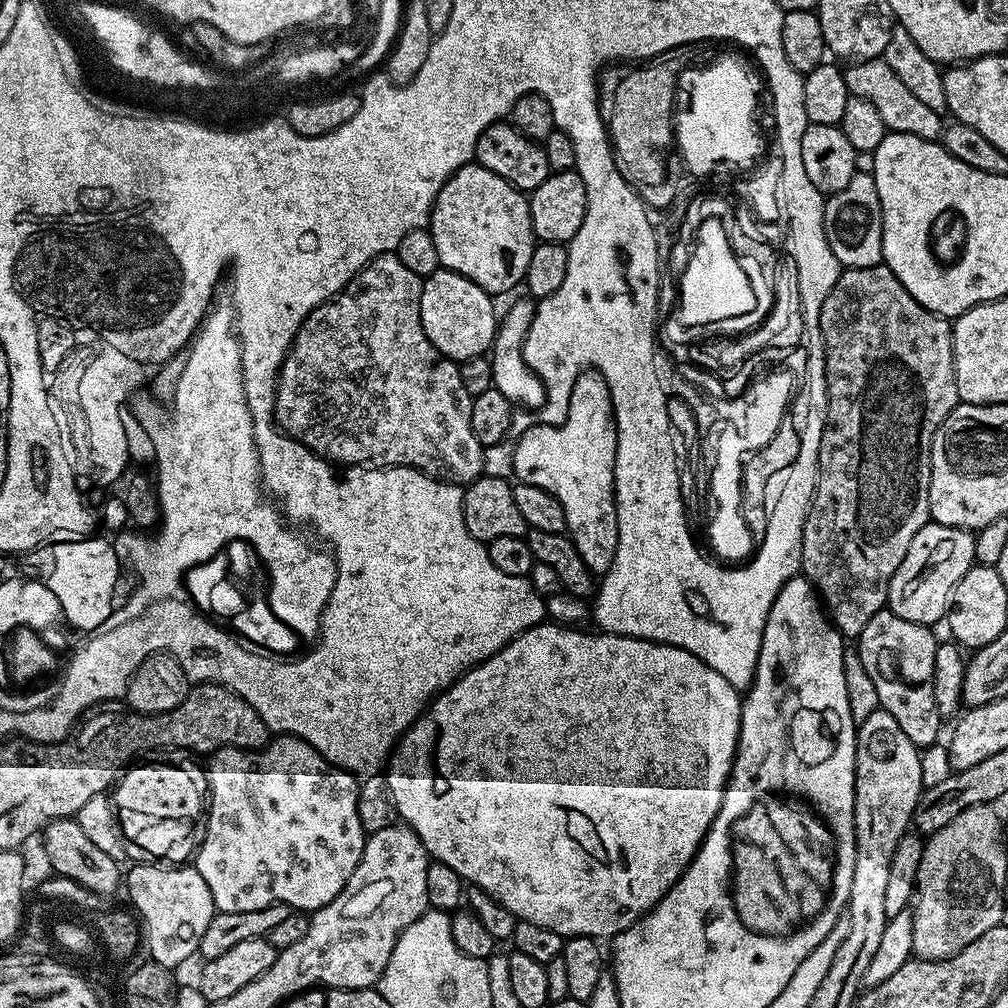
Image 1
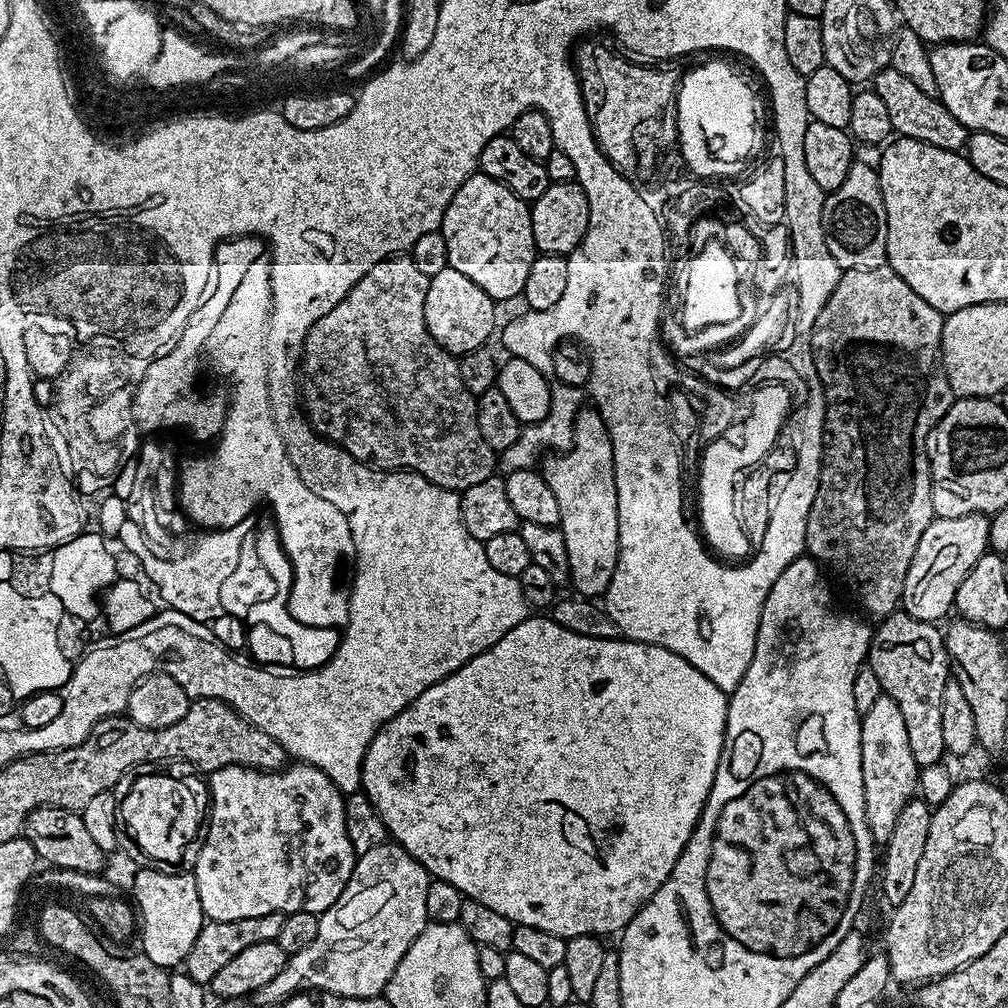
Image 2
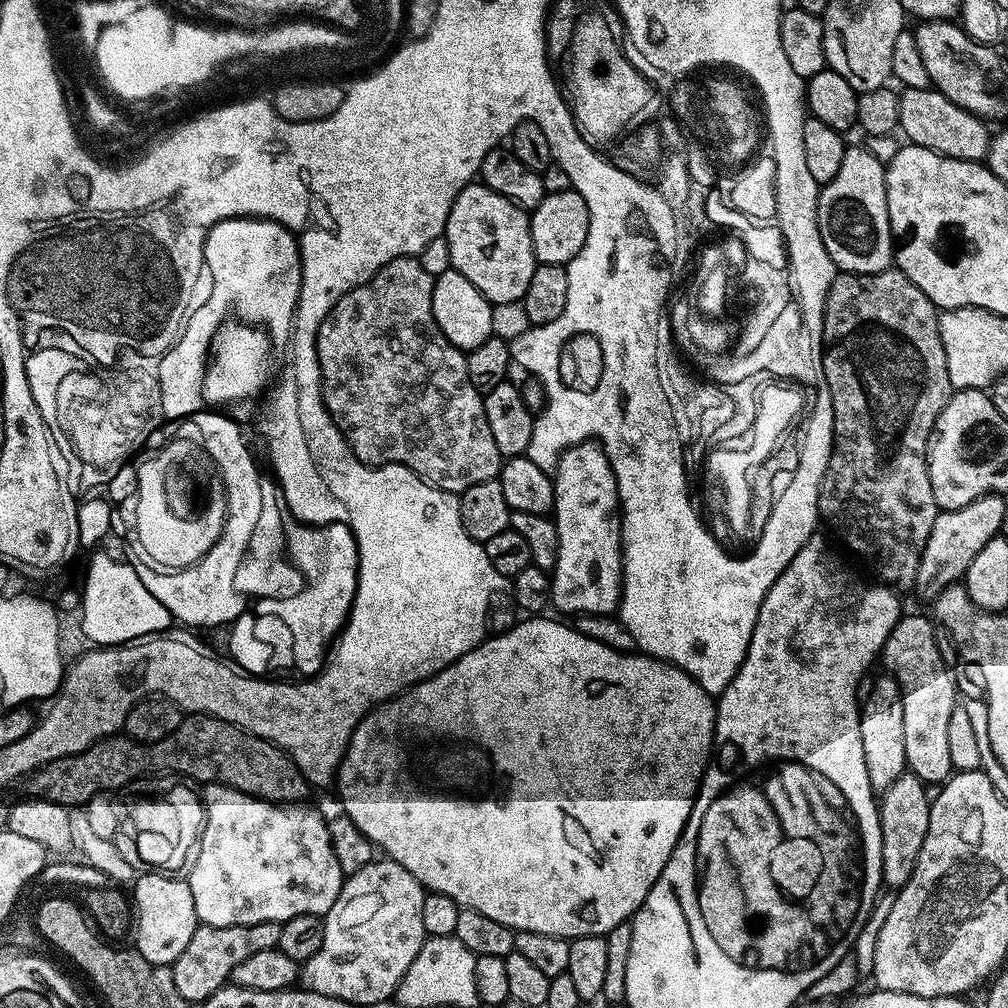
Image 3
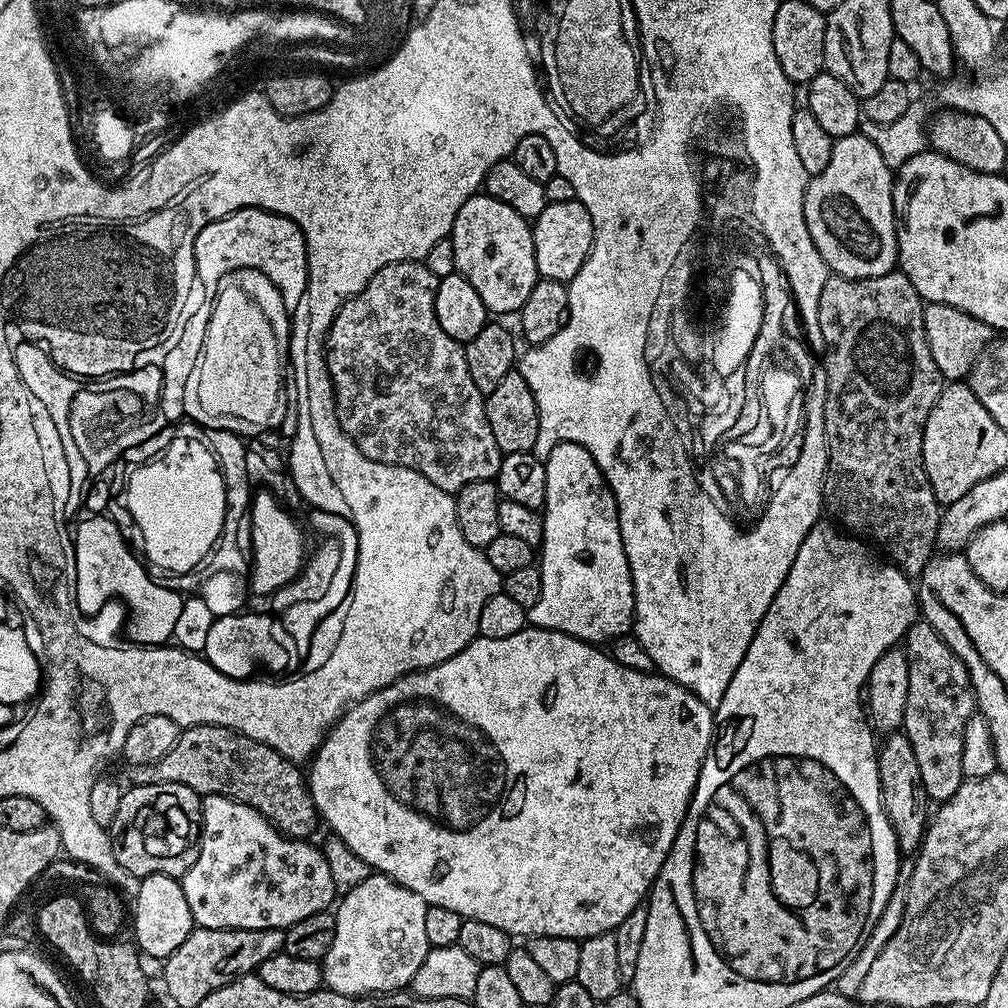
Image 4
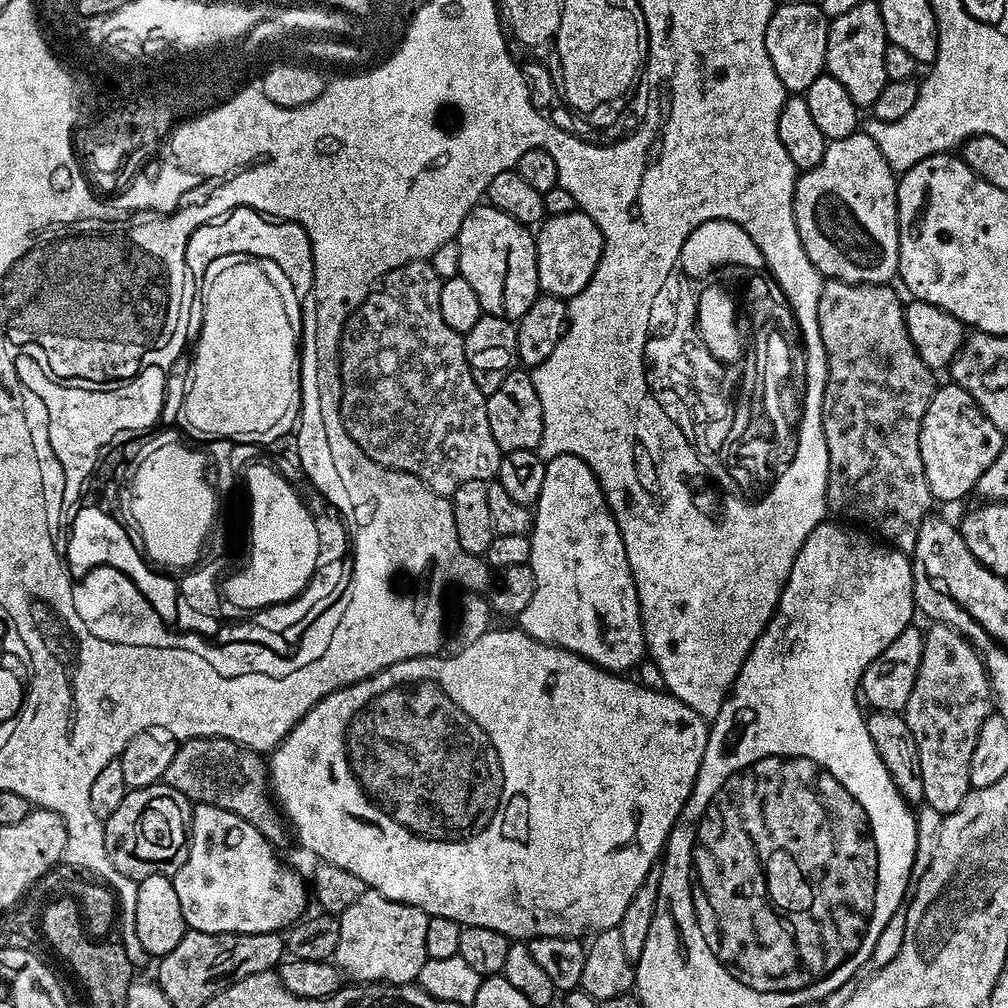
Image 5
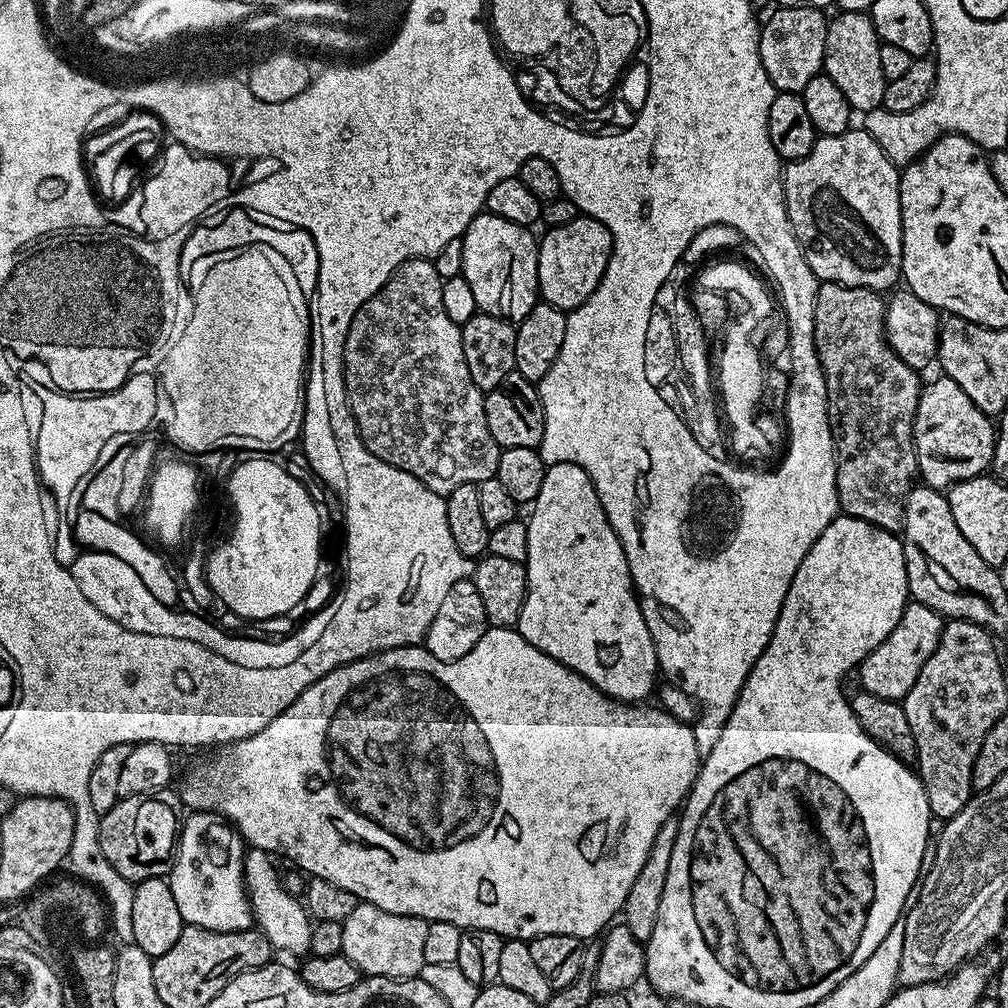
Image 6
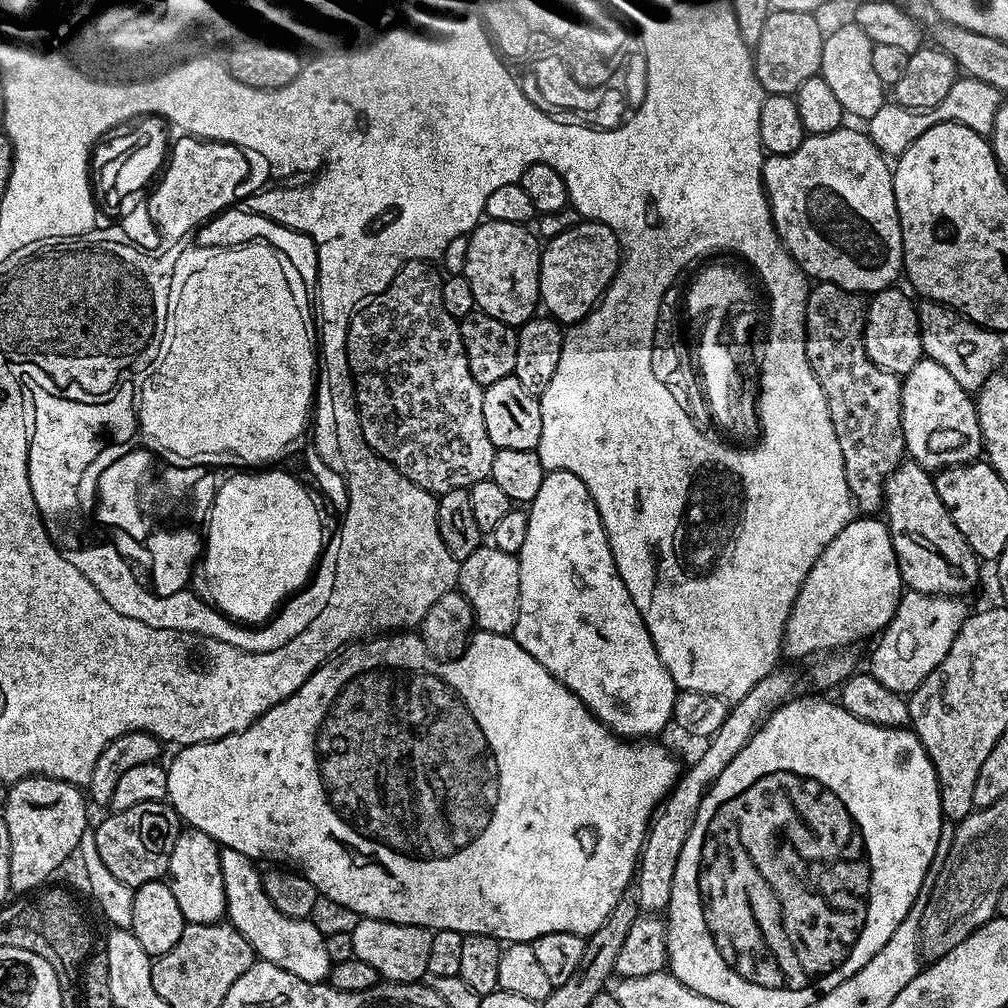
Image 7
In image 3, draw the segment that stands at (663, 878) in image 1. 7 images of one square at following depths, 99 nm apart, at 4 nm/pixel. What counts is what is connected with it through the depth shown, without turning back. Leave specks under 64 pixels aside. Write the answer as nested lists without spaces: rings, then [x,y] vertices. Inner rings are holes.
[[[536,614],[531,618],[524,618],[521,624],[513,626],[509,632],[504,632],[501,636],[489,635],[478,647],[462,654],[462,658],[455,660],[450,666],[446,666],[438,674],[434,674],[421,684],[416,684],[412,688],[407,688],[404,692],[384,703],[377,704],[361,718],[361,722],[352,731],[352,737],[348,743],[348,749],[344,751],[344,757],[340,759],[340,767],[335,782],[335,787],[340,788],[338,799],[344,805],[344,812],[366,834],[366,838],[377,849],[380,848],[387,859],[398,862],[410,874],[416,876],[416,881],[420,883],[428,892],[446,894],[454,898],[454,902],[461,908],[473,908],[478,910],[478,914],[486,914],[486,918],[494,918],[494,922],[502,922],[502,926],[511,928],[513,932],[533,932],[534,934],[554,934],[562,936],[571,942],[578,936],[602,936],[607,937],[614,926],[631,921],[636,915],[636,911],[642,906],[646,894],[658,882],[658,874],[666,866],[678,838],[684,833],[684,824],[690,818],[692,807],[696,801],[696,794],[700,791],[700,781],[704,779],[704,770],[710,763],[710,757],[714,752],[714,733],[716,731],[716,704],[713,697],[706,689],[700,685],[690,674],[686,674],[681,668],[675,668],[673,664],[668,664],[665,660],[656,660],[652,656],[637,654],[635,651],[619,652],[602,642],[595,641],[592,637],[582,634],[571,623],[563,624],[560,620],[547,620],[547,615]]]

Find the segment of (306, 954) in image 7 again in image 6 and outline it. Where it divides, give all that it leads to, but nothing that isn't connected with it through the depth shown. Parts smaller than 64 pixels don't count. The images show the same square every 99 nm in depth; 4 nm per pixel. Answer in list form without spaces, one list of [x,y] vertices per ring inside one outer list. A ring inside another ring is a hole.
[[[249,847],[244,854],[244,887],[248,889],[248,901],[252,903],[254,924],[272,944],[273,949],[303,957],[310,946],[313,921],[308,909],[293,893],[284,889],[281,869],[276,869],[273,853]]]

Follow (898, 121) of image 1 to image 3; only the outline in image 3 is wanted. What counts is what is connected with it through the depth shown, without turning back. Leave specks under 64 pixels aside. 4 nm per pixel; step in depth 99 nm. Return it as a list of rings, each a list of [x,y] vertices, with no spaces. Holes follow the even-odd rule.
[[[930,86],[904,88],[899,97],[899,131],[909,143],[959,160],[980,162],[987,157],[992,132],[980,117],[950,102],[940,91]]]

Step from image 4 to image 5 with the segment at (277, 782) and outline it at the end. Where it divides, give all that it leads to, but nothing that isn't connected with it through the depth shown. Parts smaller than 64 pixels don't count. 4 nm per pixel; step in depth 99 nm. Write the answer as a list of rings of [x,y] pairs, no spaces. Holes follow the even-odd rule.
[[[226,738],[185,740],[177,747],[174,758],[166,769],[163,783],[186,794],[186,798],[193,805],[218,806],[222,810],[238,814],[238,818],[246,818],[246,822],[250,822],[250,826],[254,826],[254,830],[258,830],[258,834],[262,834],[262,838],[269,840],[277,850],[294,844],[294,836],[287,819],[270,799],[269,765],[261,753],[245,744]]]

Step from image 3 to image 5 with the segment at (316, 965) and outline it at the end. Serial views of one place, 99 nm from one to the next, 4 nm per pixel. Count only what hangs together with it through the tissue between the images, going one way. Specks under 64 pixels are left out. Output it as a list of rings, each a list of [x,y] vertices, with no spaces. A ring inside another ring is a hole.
[[[365,890],[362,894],[362,898],[358,898],[358,902],[354,902],[354,906],[346,906],[346,910],[339,913],[338,919],[340,921],[340,929],[338,930],[338,950],[334,957],[334,963],[337,968],[345,977],[348,976],[349,981],[359,982],[362,984],[410,984],[413,983],[419,977],[422,966],[428,960],[426,954],[426,922],[429,916],[421,910],[418,906],[410,906],[409,904],[403,904],[402,902],[394,902],[390,898],[386,898],[380,892],[374,892],[371,890]]]

